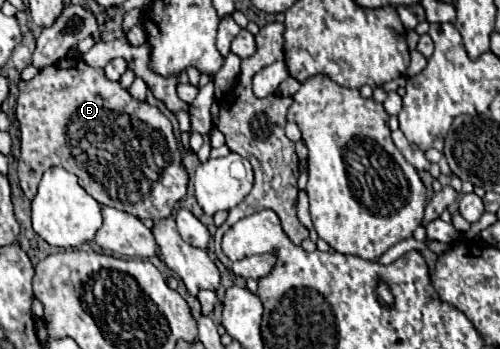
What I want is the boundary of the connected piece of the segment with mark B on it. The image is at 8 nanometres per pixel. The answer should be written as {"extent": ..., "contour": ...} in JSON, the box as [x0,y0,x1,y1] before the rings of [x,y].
{"extent":[16,58,188,222],"contour":[[[62,58],[62,62],[56,62],[54,66],[42,68],[32,80],[28,80],[28,82],[20,80],[20,82],[18,82],[18,90],[20,90],[20,94],[18,94],[18,104],[16,104],[16,120],[18,120],[20,132],[22,132],[22,134],[20,134],[22,154],[20,154],[20,160],[18,160],[18,178],[20,178],[20,188],[22,188],[22,192],[26,194],[26,198],[32,200],[32,198],[36,196],[38,180],[40,180],[42,174],[44,174],[48,168],[52,168],[52,166],[60,166],[60,168],[76,174],[80,186],[82,186],[98,204],[110,206],[110,208],[116,208],[116,210],[124,210],[124,212],[128,212],[128,214],[132,214],[132,216],[136,216],[136,218],[140,218],[140,220],[154,220],[154,222],[158,222],[158,220],[162,220],[162,218],[168,218],[168,216],[172,214],[174,206],[184,198],[186,188],[188,188],[188,174],[186,174],[184,166],[180,164],[182,152],[180,152],[180,146],[178,146],[178,142],[176,142],[176,138],[174,138],[174,134],[172,134],[172,124],[170,124],[170,120],[168,120],[158,108],[154,108],[154,106],[150,106],[150,104],[146,104],[146,102],[134,100],[134,122],[132,122],[132,114],[130,114],[130,112],[132,112],[132,108],[130,108],[132,96],[130,96],[128,90],[124,90],[118,82],[108,80],[100,68],[86,66],[86,62],[84,62],[82,58]]]}

